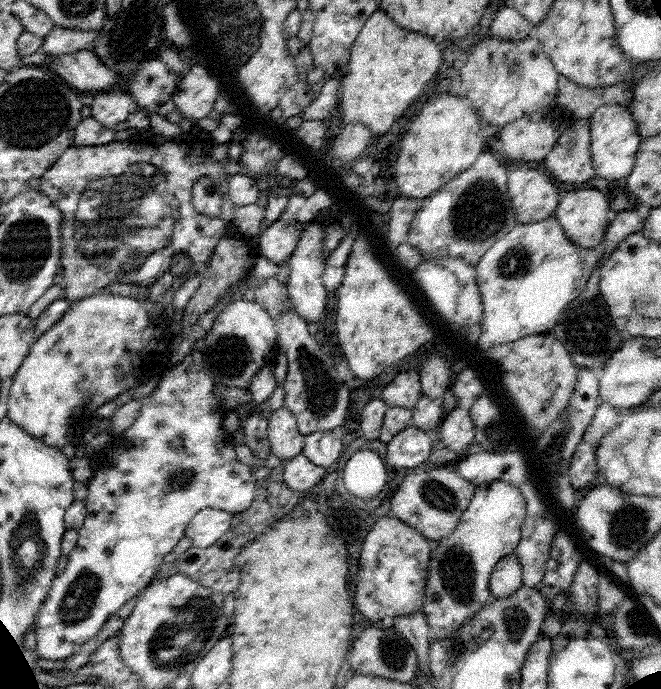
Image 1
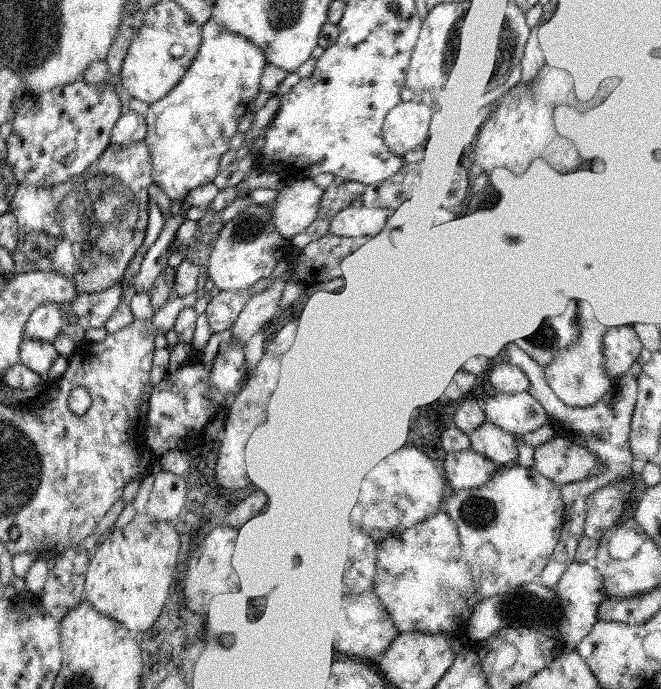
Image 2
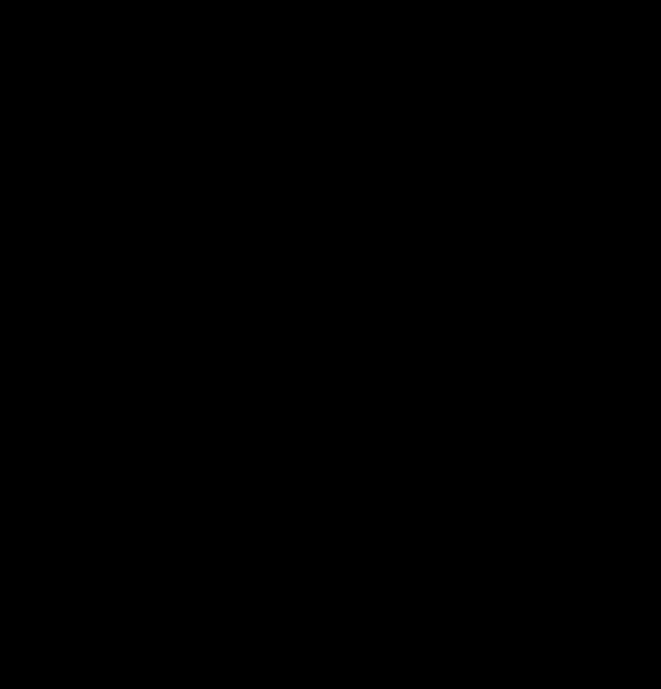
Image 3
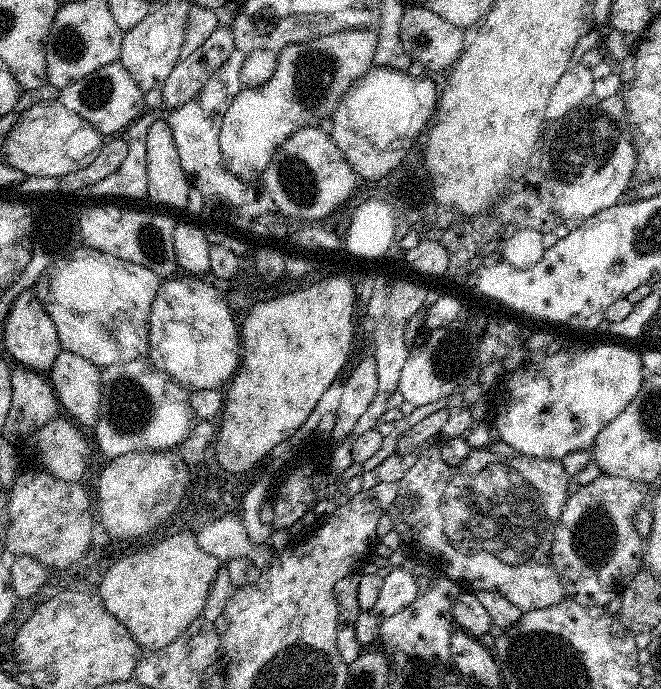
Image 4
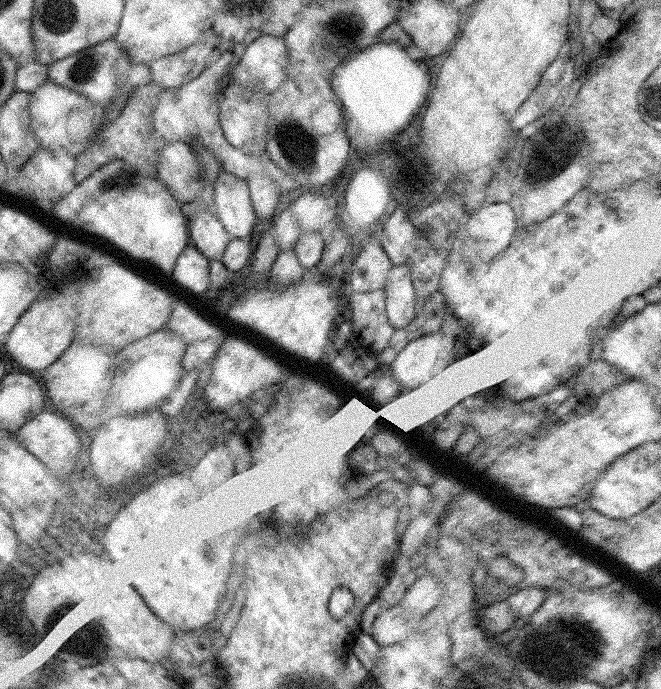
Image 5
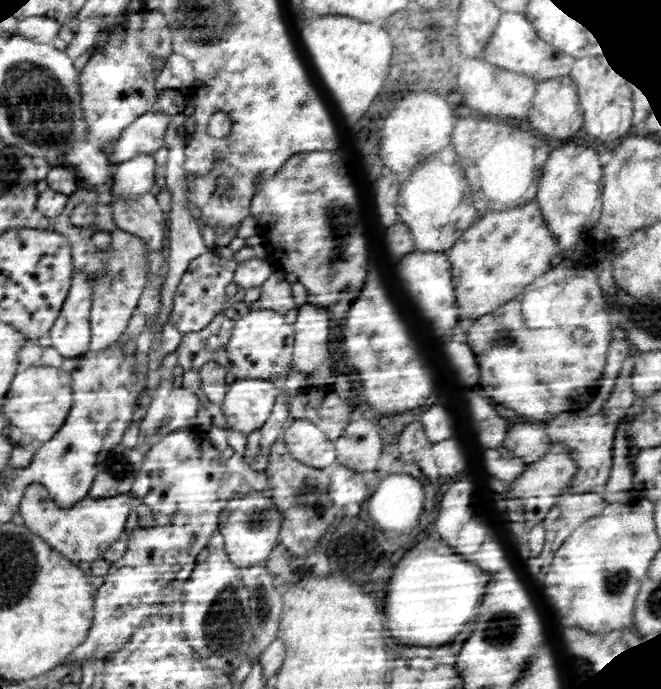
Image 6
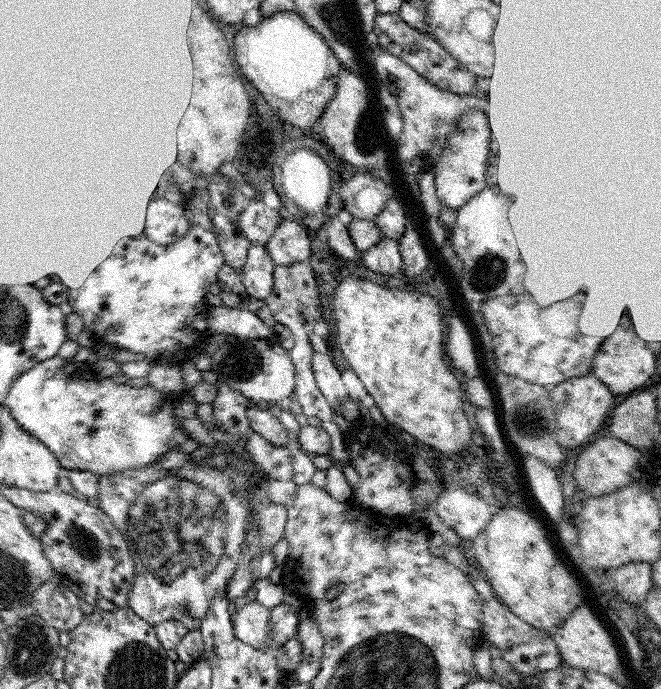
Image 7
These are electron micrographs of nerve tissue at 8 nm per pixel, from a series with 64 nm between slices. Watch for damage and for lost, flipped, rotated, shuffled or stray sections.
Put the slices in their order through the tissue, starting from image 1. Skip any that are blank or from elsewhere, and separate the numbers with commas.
1, 4, 7, 2, 5, 6

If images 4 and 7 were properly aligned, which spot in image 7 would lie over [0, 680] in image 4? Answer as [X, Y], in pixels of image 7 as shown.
[655, 688]

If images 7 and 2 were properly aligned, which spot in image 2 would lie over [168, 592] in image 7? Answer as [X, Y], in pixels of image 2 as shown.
[42, 224]

